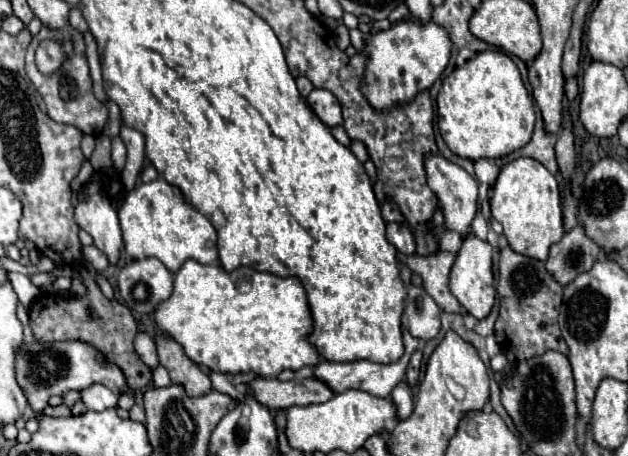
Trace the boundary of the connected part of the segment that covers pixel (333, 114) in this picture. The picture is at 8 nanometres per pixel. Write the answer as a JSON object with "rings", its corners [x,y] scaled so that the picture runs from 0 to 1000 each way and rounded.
{"rings":[[[497,195],[497,204],[490,208],[490,230],[500,239],[500,248],[522,274],[545,274],[545,235],[538,226],[538,217],[519,200],[519,195]]]}

